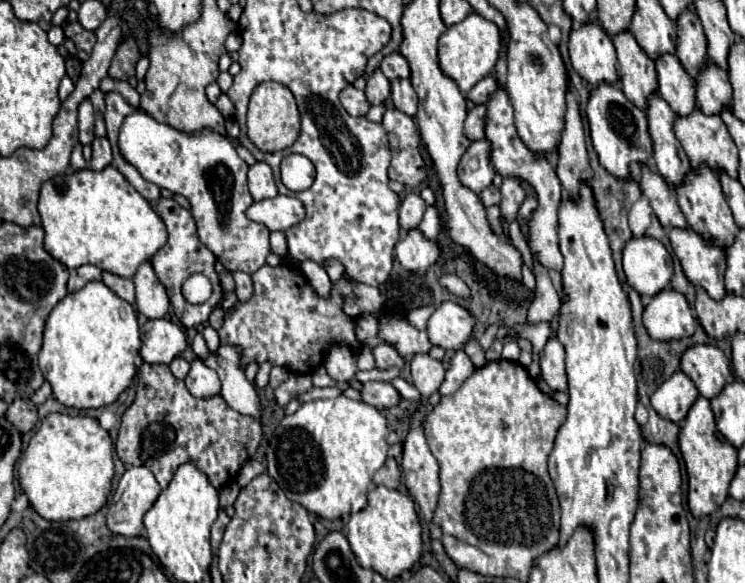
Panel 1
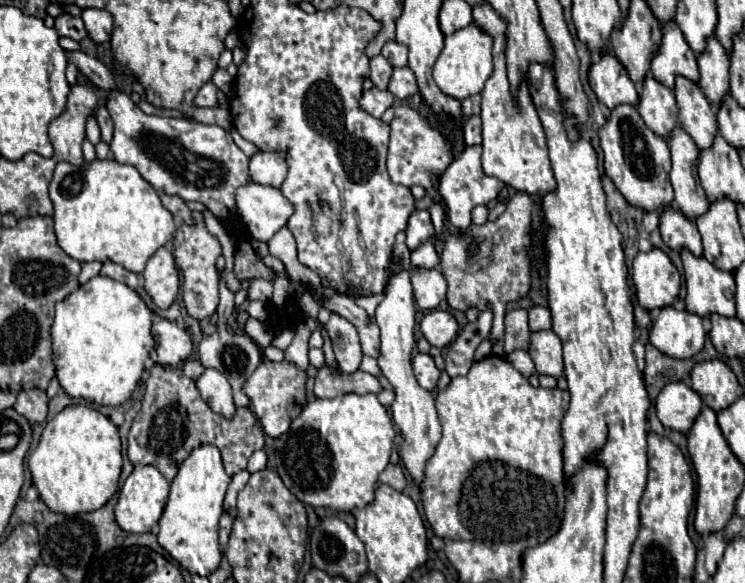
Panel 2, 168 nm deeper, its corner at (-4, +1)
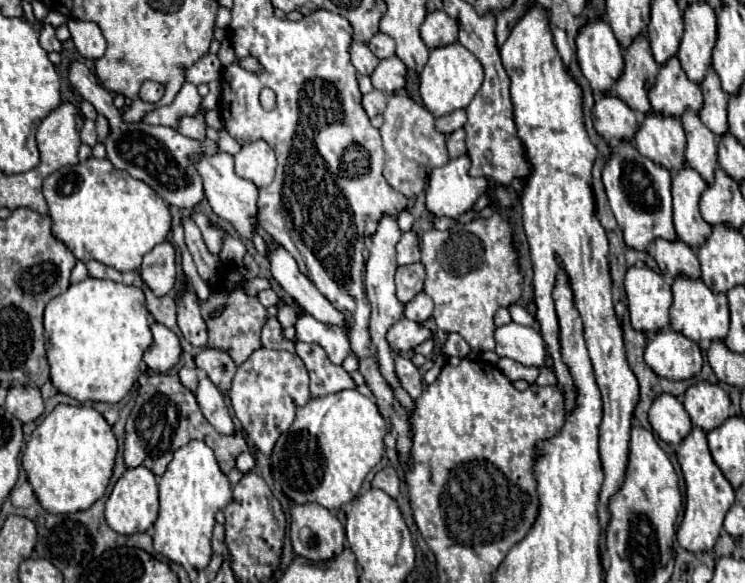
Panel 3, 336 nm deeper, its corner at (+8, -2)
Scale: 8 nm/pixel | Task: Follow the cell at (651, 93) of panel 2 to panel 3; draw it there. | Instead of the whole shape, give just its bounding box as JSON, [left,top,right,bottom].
[634,111,686,171]

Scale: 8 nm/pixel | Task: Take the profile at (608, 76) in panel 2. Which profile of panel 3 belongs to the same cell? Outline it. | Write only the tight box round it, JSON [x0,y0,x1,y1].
[592,93,638,139]

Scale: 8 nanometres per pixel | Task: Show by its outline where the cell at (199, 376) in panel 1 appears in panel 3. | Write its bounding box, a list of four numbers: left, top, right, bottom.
[196,375,234,435]

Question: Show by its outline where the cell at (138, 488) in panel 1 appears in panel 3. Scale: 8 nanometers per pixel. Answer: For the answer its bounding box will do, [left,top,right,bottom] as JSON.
[106,467,158,535]

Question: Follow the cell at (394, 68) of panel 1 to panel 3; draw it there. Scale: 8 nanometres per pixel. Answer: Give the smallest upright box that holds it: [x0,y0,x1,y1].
[368,33,394,59]

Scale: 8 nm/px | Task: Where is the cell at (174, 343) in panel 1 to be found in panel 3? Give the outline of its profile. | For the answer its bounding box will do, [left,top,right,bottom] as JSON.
[144,323,182,373]

